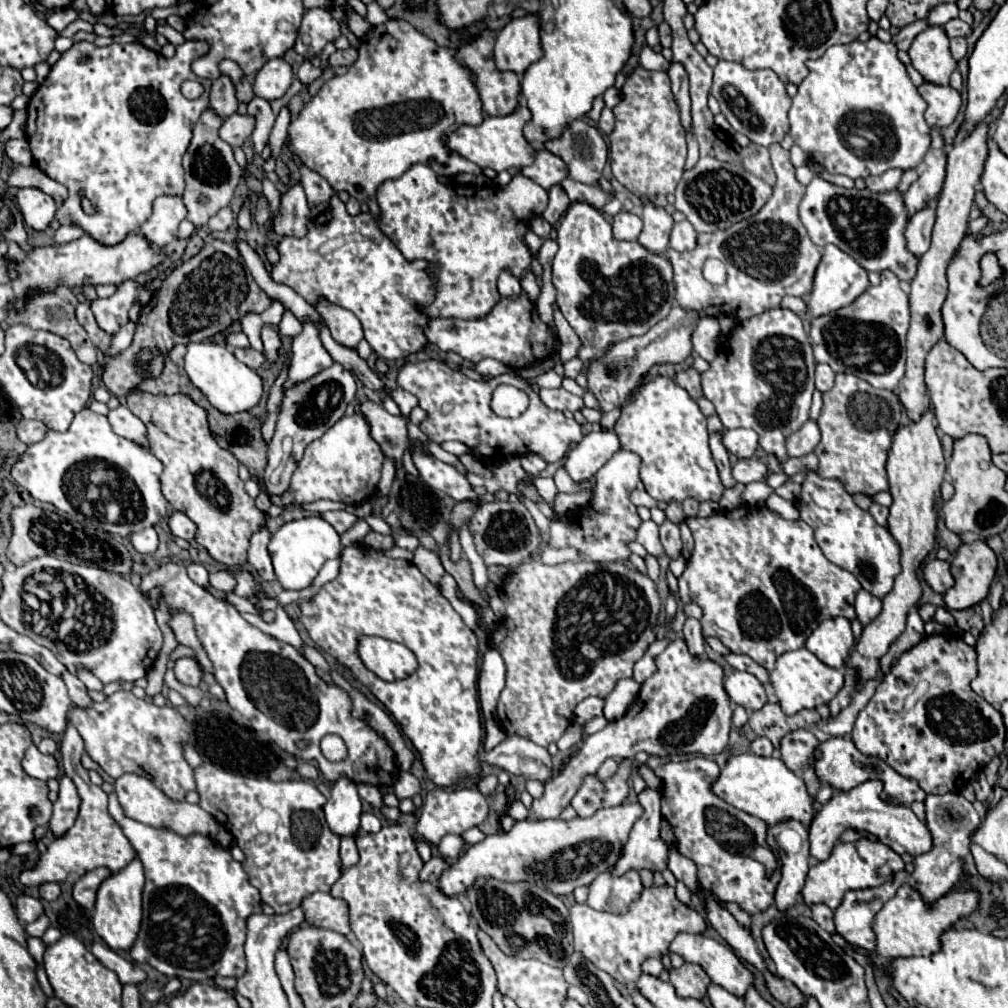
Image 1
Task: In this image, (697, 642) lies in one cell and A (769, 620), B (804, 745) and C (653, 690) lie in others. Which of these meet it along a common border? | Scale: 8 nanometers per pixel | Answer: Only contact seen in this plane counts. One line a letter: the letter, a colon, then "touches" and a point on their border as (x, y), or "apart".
A: touches (701, 627)
B: apart
C: touches (689, 651)

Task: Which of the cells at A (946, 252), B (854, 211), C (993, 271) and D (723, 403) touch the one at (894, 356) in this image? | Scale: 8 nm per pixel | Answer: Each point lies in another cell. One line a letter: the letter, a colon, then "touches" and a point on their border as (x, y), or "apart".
A: touches (905, 337)
B: touches (894, 275)
C: apart
D: touches (811, 346)

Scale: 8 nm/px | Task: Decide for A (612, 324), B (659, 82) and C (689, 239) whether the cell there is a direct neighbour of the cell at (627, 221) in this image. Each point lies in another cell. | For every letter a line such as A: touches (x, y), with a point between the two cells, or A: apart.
A: touches (616, 237)
B: apart
C: apart

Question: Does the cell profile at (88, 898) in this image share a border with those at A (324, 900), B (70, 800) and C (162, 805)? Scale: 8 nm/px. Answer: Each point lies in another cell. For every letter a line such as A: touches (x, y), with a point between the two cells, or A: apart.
A: apart
B: apart
C: apart

